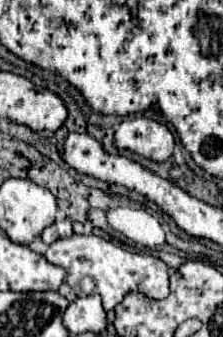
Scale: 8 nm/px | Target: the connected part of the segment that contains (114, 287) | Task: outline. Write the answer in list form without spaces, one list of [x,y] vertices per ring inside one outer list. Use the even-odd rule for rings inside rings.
[[[74,234],[66,240],[56,240],[46,250],[44,256],[50,264],[62,266],[66,270],[66,282],[74,288],[78,296],[80,296],[82,278],[92,278],[94,288],[90,294],[102,296],[102,304],[106,312],[118,306],[128,292],[140,292],[154,300],[162,300],[168,296],[168,266],[152,254],[130,252],[129,248],[113,240],[104,240],[94,234],[90,236]]]

